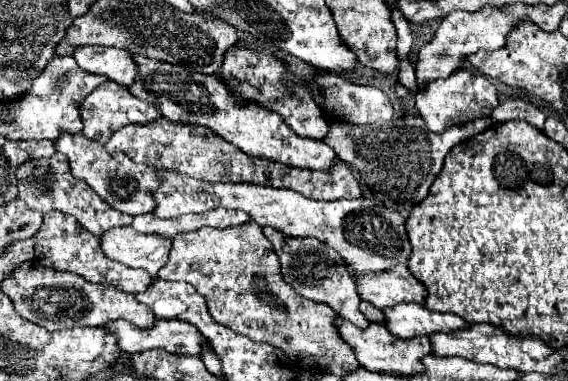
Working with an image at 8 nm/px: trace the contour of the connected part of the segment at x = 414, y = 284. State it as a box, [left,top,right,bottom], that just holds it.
[357,264,425,310]

